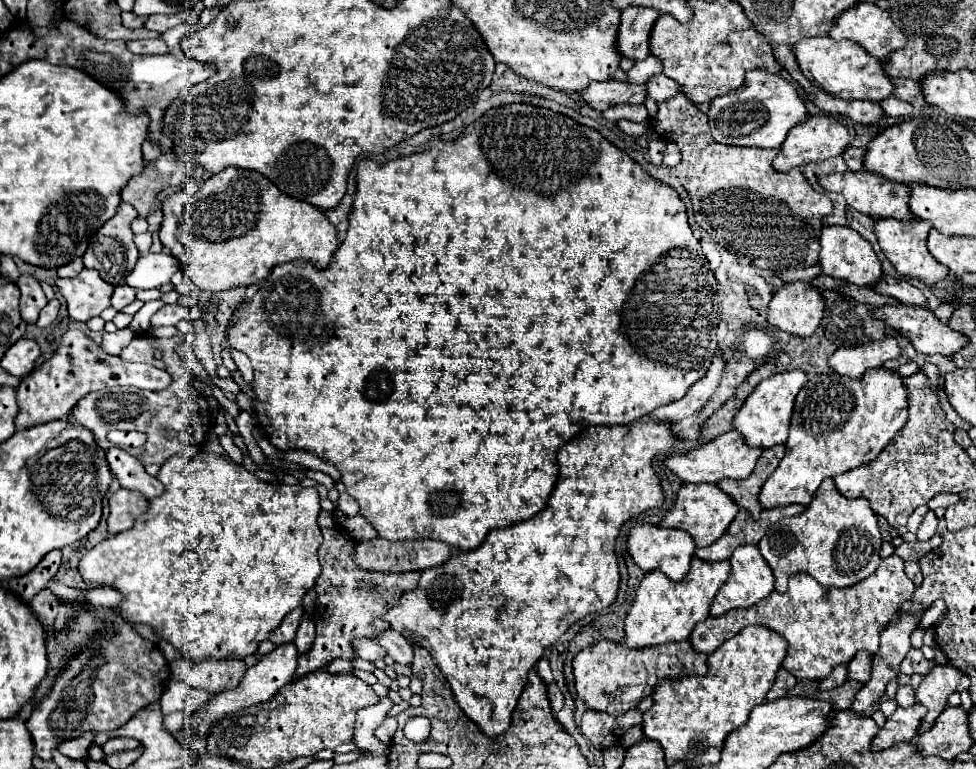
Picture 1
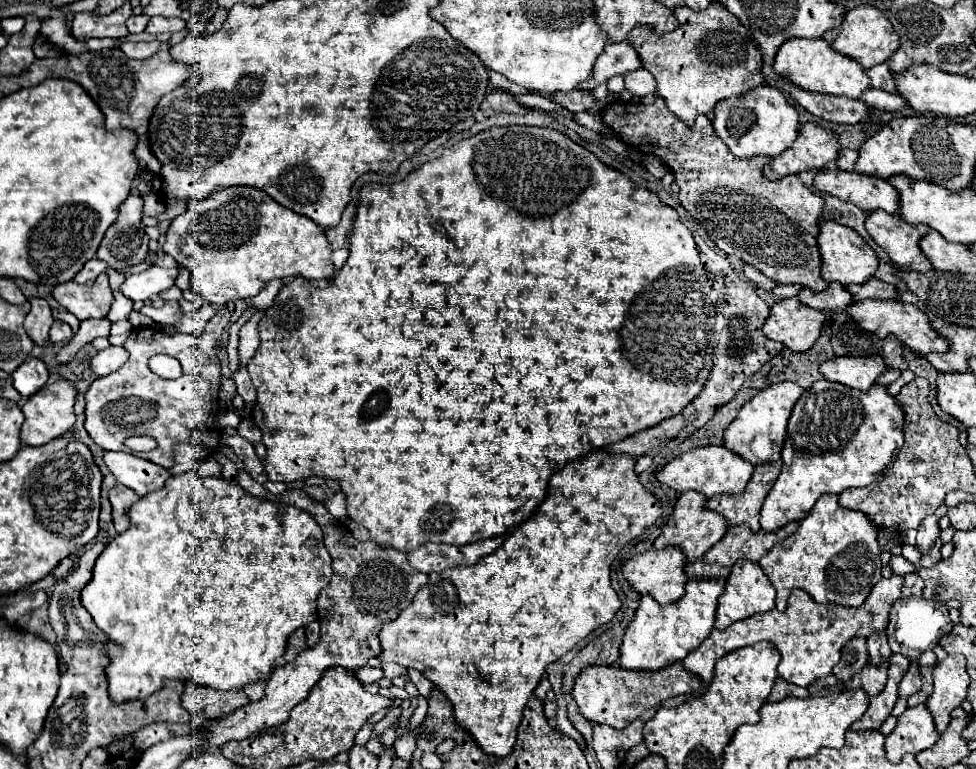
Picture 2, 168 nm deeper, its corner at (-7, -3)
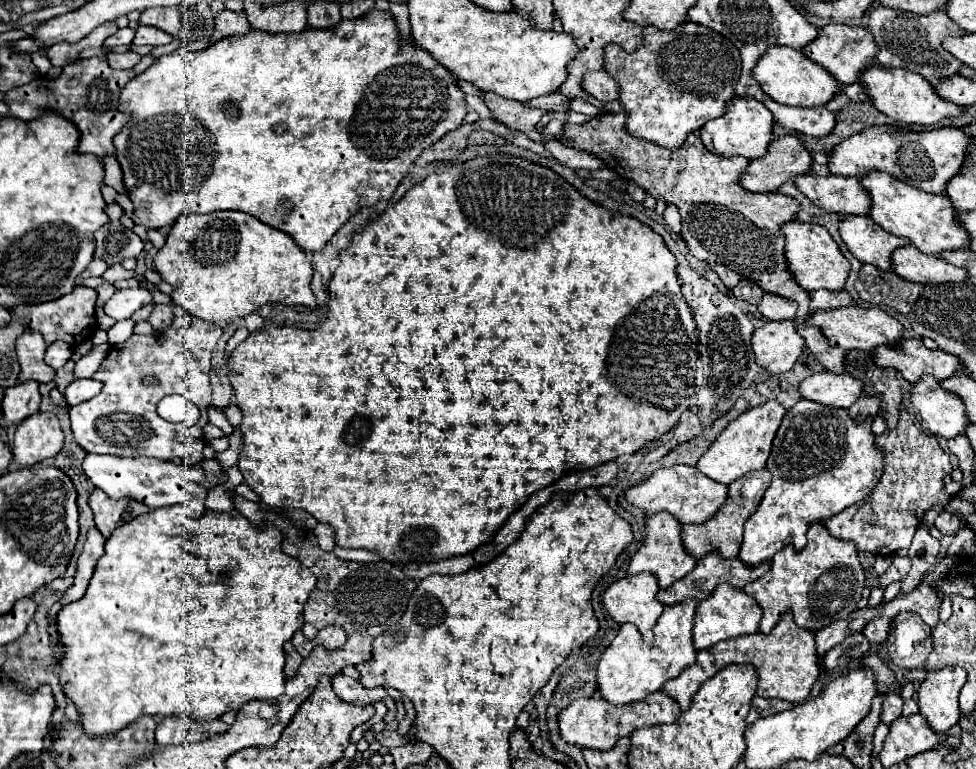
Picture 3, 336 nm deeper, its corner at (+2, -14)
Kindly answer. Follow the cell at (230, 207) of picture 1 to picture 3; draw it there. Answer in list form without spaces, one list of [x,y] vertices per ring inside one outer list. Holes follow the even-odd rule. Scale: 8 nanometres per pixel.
[[[223,210],[211,214],[183,214],[167,234],[165,246],[157,252],[153,264],[161,278],[175,288],[175,302],[191,316],[207,322],[243,318],[251,312],[257,312],[259,306],[267,302],[285,302],[293,306],[303,304],[315,308],[315,294],[311,290],[313,266],[307,254],[289,234],[275,230],[245,212]]]

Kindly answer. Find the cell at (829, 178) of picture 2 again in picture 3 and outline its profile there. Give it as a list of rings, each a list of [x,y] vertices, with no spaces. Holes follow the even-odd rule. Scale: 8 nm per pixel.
[[[805,174],[795,178],[795,186],[825,212],[859,216],[871,210],[871,196],[857,178]]]

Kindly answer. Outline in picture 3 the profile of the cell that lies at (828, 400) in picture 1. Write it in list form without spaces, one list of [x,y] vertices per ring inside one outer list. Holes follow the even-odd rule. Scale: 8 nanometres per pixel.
[[[807,398],[787,410],[767,460],[773,482],[755,514],[745,522],[745,538],[739,552],[745,564],[755,566],[769,560],[789,544],[803,550],[807,524],[823,522],[871,494],[883,472],[883,452],[875,446],[871,422],[871,416],[859,422],[845,408],[829,408]]]

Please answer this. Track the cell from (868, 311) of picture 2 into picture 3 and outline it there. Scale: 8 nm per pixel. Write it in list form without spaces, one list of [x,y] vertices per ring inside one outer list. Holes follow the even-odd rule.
[[[847,306],[847,308],[837,308],[837,310],[817,310],[815,316],[811,316],[811,324],[821,328],[821,332],[831,340],[831,344],[841,346],[845,350],[865,350],[873,352],[877,346],[897,346],[903,334],[903,324],[889,316],[885,310],[871,306],[871,308],[861,308],[861,306]]]

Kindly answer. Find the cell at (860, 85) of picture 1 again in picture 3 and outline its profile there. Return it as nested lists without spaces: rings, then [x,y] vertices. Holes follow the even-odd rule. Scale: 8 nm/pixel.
[[[771,46],[767,54],[763,54],[763,58],[757,62],[753,76],[765,94],[769,94],[775,102],[787,106],[823,106],[843,92],[843,84],[839,84],[835,76],[831,76],[807,56],[803,56],[801,50],[793,50],[789,46]]]

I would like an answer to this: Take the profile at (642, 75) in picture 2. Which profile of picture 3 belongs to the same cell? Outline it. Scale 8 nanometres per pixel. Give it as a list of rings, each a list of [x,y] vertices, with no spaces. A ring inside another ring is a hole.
[[[605,70],[587,74],[587,78],[583,78],[581,86],[585,92],[589,92],[591,96],[595,96],[603,102],[619,100],[619,84],[615,80],[611,80],[611,76],[607,76]]]

